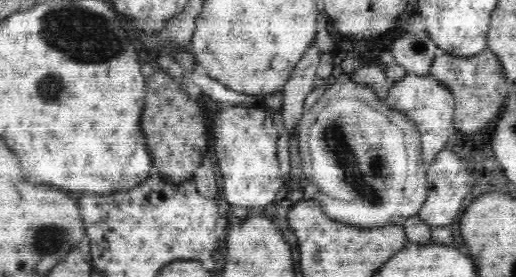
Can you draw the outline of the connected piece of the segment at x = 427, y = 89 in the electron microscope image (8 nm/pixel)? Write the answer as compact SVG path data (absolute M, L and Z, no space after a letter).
M406 73L403 80L395 82L388 90L386 106L393 110L403 110L413 122L417 123L417 130L421 133L422 161L428 167L435 158L438 151L445 148L451 130L454 130L455 99L452 90L432 77L431 74L417 75Z

